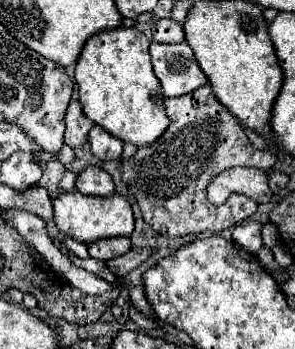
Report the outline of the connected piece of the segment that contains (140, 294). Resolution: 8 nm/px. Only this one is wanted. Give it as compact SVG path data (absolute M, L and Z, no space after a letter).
M130 286L130 300L132 304L144 314L144 316L150 316L152 314L152 308L146 300L146 294L144 294L144 288L142 286Z

